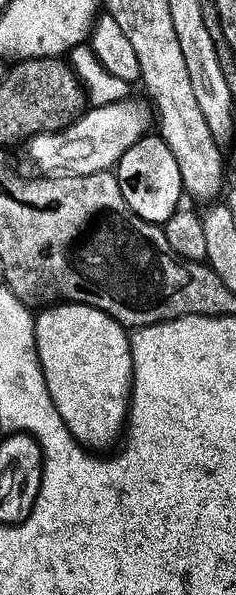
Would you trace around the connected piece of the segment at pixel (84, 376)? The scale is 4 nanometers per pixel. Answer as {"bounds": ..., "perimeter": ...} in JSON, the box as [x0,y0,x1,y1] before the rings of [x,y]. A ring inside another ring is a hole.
{"bounds":[36,304,132,452],"perimeter":[[[61,304],[43,311],[36,318],[36,347],[46,376],[46,388],[50,388],[50,400],[58,408],[58,416],[66,420],[66,428],[81,446],[96,452],[104,452],[107,446],[121,441],[126,430],[130,399],[132,396],[132,343],[130,334],[100,310],[89,306]]]}

